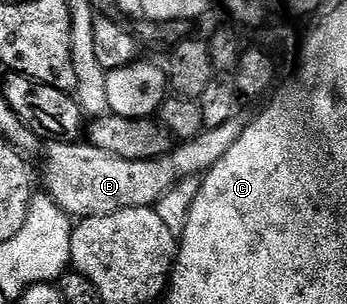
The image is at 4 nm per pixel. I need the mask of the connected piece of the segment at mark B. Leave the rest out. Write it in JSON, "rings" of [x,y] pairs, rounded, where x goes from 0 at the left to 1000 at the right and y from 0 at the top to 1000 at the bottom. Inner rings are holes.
{"rings":[[[680,388],[648,401],[648,414],[599,421],[550,461],[524,464],[501,484],[478,513],[458,513],[450,526],[363,526],[314,513],[280,493],[251,467],[147,467],[133,477],[124,500],[124,605],[133,641],[144,648],[161,681],[190,697],[207,717],[248,717],[254,711],[300,711],[375,684],[444,684],[458,655],[473,645],[513,592],[530,592],[548,579],[582,582],[605,569],[608,556],[646,523],[660,493],[683,467],[683,454],[700,444],[703,398]]]}

